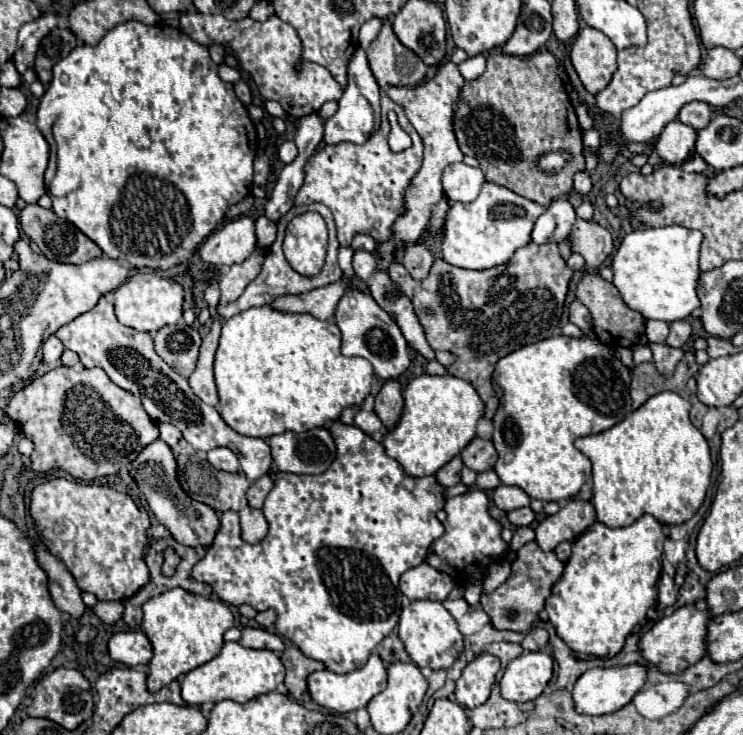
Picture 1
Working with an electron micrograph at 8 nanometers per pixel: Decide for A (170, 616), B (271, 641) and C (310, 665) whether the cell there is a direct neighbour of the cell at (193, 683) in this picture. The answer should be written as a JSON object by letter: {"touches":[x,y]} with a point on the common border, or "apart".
{"A":{"touches":[203,663]},"B":{"touches":[258,649]},"C":{"touches":[281,662]}}

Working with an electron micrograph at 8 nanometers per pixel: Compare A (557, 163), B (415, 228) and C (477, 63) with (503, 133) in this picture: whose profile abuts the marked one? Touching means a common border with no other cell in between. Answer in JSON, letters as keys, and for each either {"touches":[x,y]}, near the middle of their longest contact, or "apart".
{"A":{"touches":[550,152]},"B":{"touches":[453,120]},"C":{"touches":[481,73]}}

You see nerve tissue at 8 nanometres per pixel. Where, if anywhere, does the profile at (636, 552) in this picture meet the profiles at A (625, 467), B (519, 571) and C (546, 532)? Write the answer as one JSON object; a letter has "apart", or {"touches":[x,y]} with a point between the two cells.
{"A":{"touches":[632,522]},"B":{"touches":[552,585]},"C":{"touches":[584,530]}}

